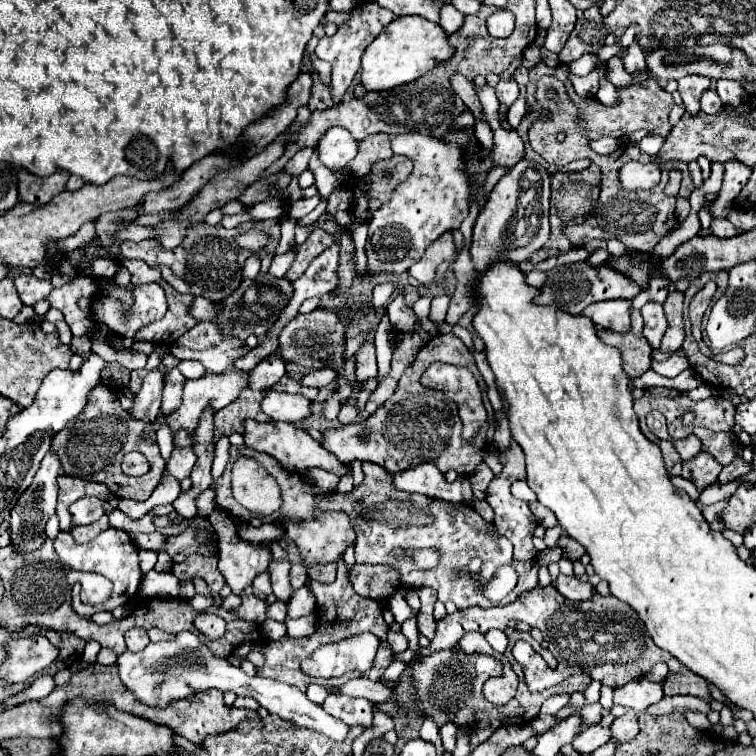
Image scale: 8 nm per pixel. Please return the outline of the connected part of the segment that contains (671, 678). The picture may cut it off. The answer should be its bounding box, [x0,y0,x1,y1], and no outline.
[664,667,712,703]

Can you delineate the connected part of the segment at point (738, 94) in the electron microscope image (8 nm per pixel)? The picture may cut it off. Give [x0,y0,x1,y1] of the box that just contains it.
[716,79,748,107]

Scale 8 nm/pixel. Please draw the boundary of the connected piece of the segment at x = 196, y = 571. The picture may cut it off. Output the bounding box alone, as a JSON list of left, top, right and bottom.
[174,555,226,593]

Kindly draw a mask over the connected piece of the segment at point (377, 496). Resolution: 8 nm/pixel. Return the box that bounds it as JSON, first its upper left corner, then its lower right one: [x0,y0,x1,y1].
[314,462,518,609]

